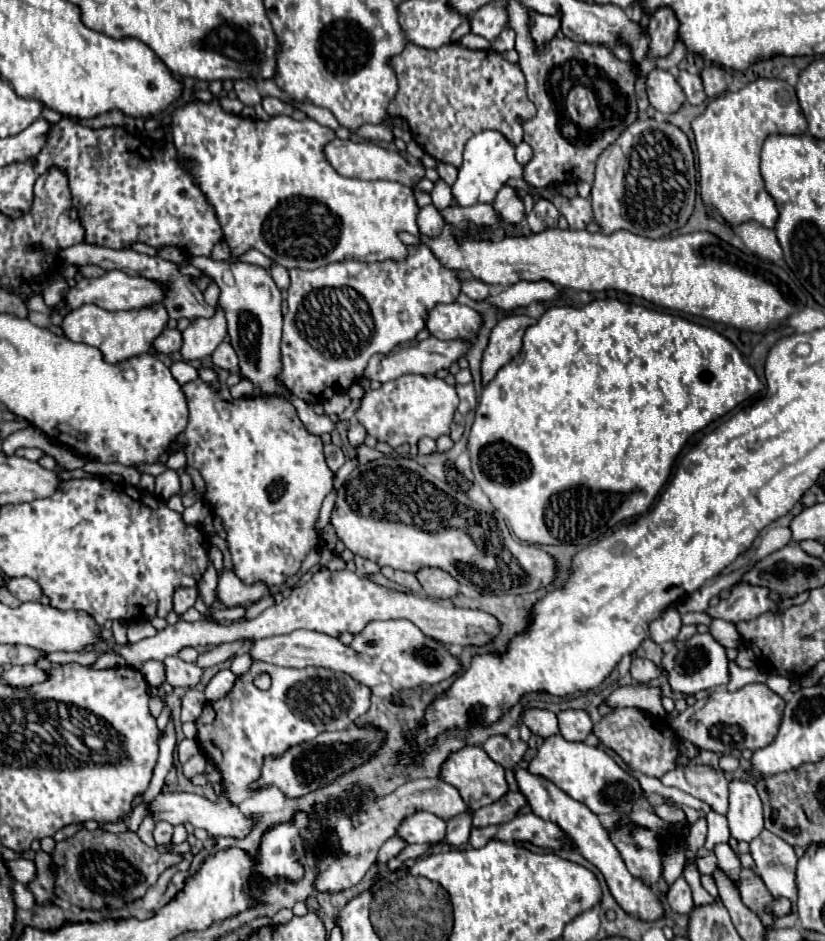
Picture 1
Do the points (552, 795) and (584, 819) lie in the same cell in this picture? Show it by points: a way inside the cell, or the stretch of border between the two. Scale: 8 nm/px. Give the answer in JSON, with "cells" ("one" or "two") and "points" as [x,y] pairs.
{"cells":"one","points":[[571,806]]}

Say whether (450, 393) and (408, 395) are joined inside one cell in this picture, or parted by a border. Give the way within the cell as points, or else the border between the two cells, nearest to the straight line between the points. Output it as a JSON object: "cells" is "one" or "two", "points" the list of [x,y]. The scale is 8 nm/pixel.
{"cells":"one","points":[[429,397]]}

